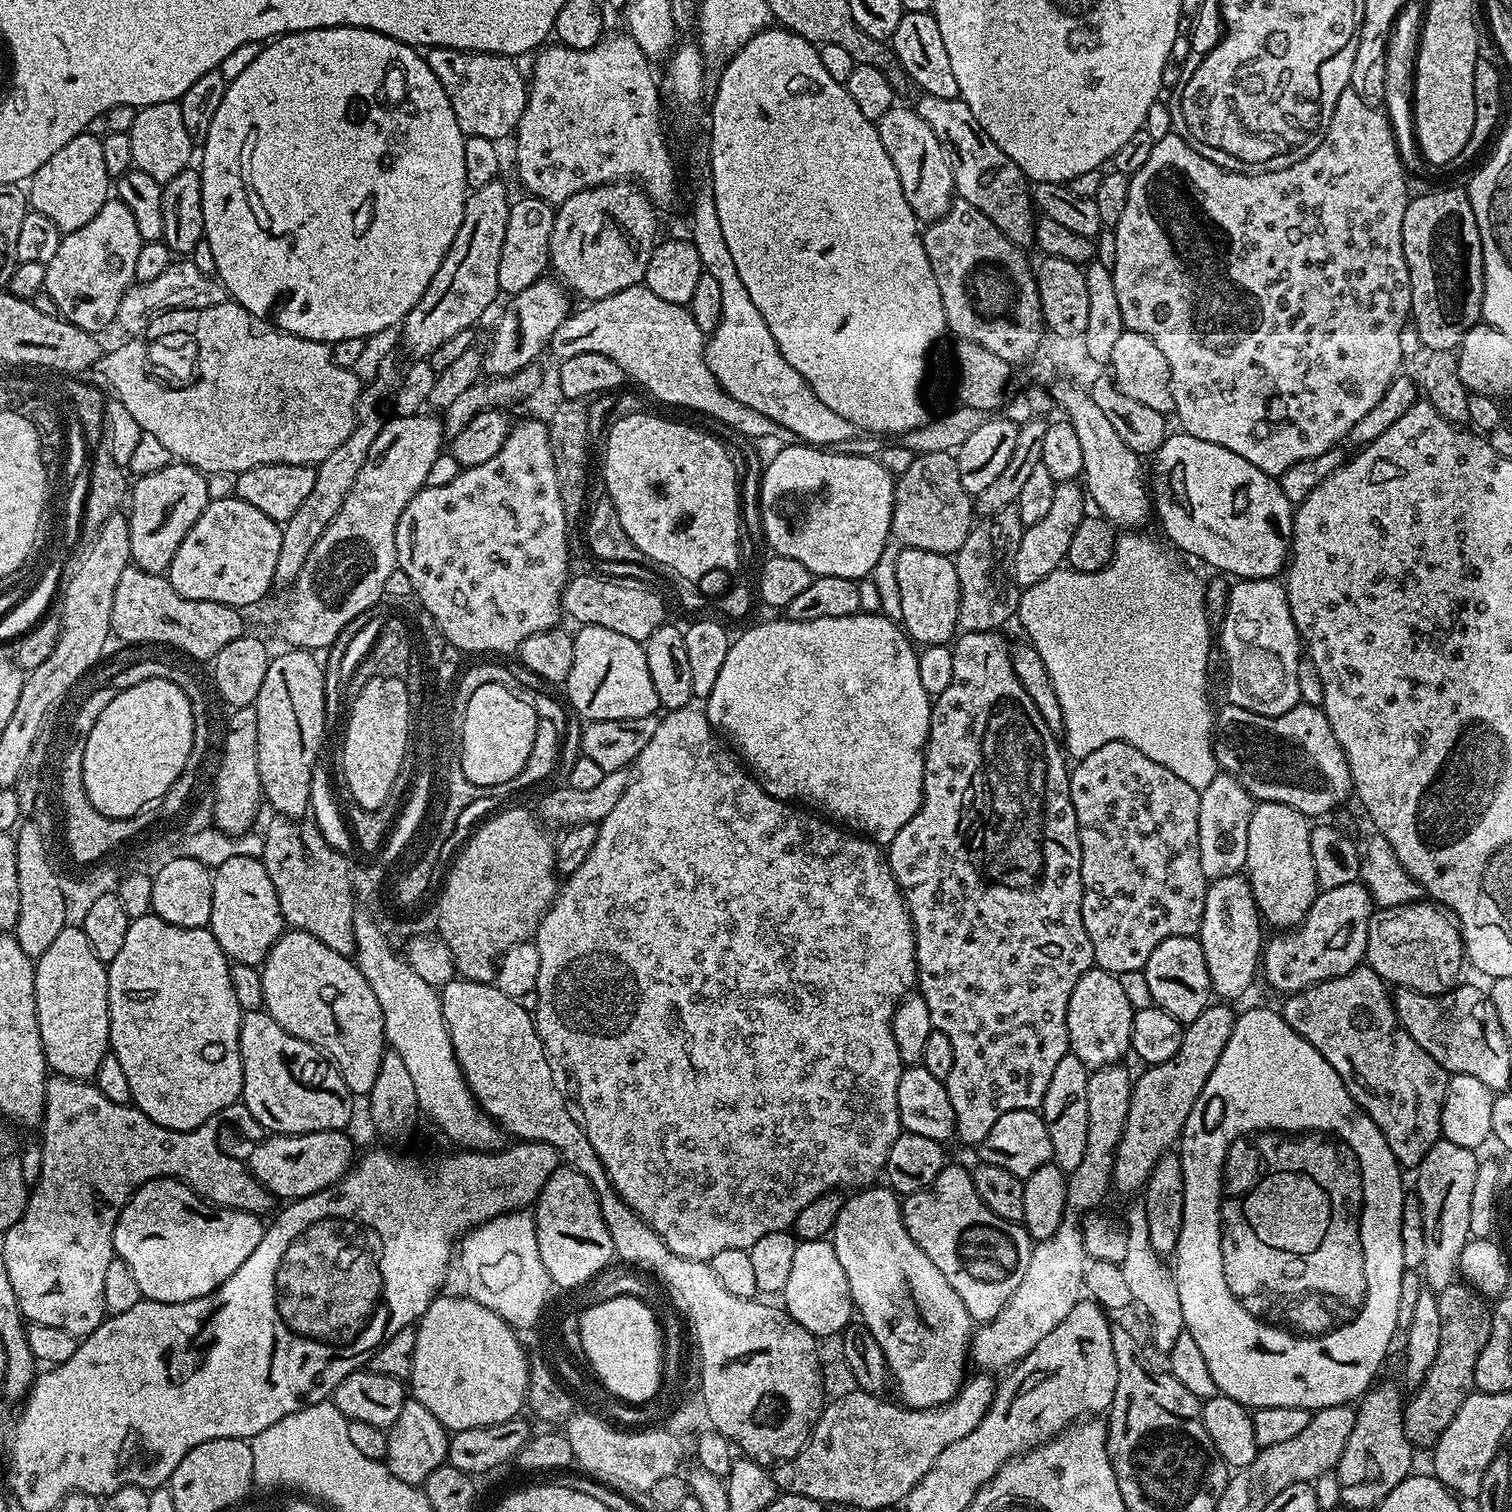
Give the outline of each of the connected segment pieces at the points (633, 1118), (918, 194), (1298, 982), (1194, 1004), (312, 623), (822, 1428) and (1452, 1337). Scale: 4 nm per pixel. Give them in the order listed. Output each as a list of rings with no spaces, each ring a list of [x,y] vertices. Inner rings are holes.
[[[696,706],[673,708],[665,716],[668,717],[663,717],[660,720],[658,730],[654,730],[654,738],[650,738],[650,742],[646,742],[646,746],[642,749],[642,754],[638,754],[638,758],[634,762],[634,771],[631,773],[626,786],[626,794],[622,794],[622,798],[618,798],[618,806],[614,806],[614,810],[610,810],[610,814],[606,814],[606,818],[600,821],[596,829],[594,846],[590,846],[590,854],[586,854],[586,860],[582,862],[582,866],[578,866],[578,870],[574,870],[572,875],[563,881],[562,887],[557,891],[556,899],[548,907],[548,913],[540,920],[540,925],[534,937],[534,943],[539,953],[538,978],[534,989],[534,997],[536,996],[534,1019],[536,1033],[539,1034],[540,1041],[544,1043],[545,1053],[553,1061],[561,1060],[572,1071],[572,1076],[576,1079],[576,1096],[580,1099],[578,1116],[583,1123],[584,1133],[590,1138],[590,1146],[594,1146],[604,1171],[608,1173],[608,1181],[612,1183],[612,1187],[615,1188],[617,1194],[637,1213],[648,1212],[652,1204],[648,1204],[648,1200],[646,1200],[648,1188],[636,1184],[642,1174],[634,1172],[638,1168],[634,1168],[636,1162],[632,1160],[632,1144],[634,1144],[632,1138],[636,1138],[636,1134],[638,1134],[638,1148],[640,1148],[640,1138],[642,1138],[642,1152],[646,1150],[646,1154],[648,1154],[648,1150],[652,1152],[654,1148],[658,1148],[658,1142],[662,1138],[668,1140],[668,1136],[670,1136],[670,1140],[682,1140],[686,1136],[684,1128],[690,1134],[694,1132],[696,1142],[698,1142],[698,1154],[702,1154],[700,1158],[704,1160],[704,1162],[700,1162],[704,1168],[700,1168],[702,1172],[698,1172],[698,1174],[708,1174],[708,1166],[710,1168],[714,1166],[712,1174],[716,1178],[712,1182],[714,1184],[712,1192],[702,1194],[702,1196],[712,1196],[712,1202],[704,1202],[702,1206],[696,1206],[694,1210],[690,1210],[688,1220],[674,1218],[672,1226],[666,1224],[666,1220],[662,1218],[660,1224],[664,1228],[664,1233],[662,1233],[662,1230],[658,1230],[658,1226],[654,1226],[654,1222],[650,1222],[650,1218],[645,1218],[645,1221],[660,1235],[662,1242],[666,1242],[669,1250],[681,1256],[683,1260],[710,1262],[714,1258],[714,1254],[719,1254],[722,1250],[750,1249],[754,1246],[754,1242],[758,1242],[758,1238],[763,1238],[765,1234],[791,1229],[802,1208],[809,1206],[810,1202],[814,1202],[820,1195],[837,1190],[847,1190],[846,1188],[852,1188],[848,1190],[863,1189],[875,1181],[872,1179],[876,1175],[879,1177],[883,1173],[884,1163],[890,1154],[890,1146],[894,1146],[894,1142],[899,1138],[902,1131],[900,1115],[898,1114],[898,1078],[904,1073],[905,1065],[901,1064],[898,1058],[898,1046],[894,1042],[894,1034],[892,1033],[892,1019],[894,1018],[894,1010],[900,1005],[900,1001],[909,995],[918,984],[916,978],[916,939],[912,933],[912,919],[908,913],[908,907],[904,904],[904,896],[900,893],[900,887],[896,885],[896,879],[890,870],[881,845],[859,834],[853,834],[851,831],[845,830],[811,811],[801,810],[791,803],[771,796],[765,788],[761,788],[756,783],[755,779],[735,759],[732,761],[724,753],[723,746],[716,741],[717,733],[709,724],[707,715],[701,709],[699,712]],[[650,1122],[654,1122],[654,1136],[650,1132],[652,1130]],[[656,1122],[670,1122],[670,1126],[666,1124],[666,1130],[664,1130],[664,1124],[662,1124],[662,1130],[660,1130],[660,1124],[658,1124],[658,1130],[656,1130]],[[678,1234],[684,1240],[672,1240]]]
[[[899,104],[888,108],[876,125],[882,144],[898,173],[906,202],[914,210],[917,221],[929,224],[944,216],[954,198],[953,176],[933,130],[922,121],[913,107],[906,108]]]
[[[1364,883],[1325,888],[1310,906],[1306,918],[1287,934],[1276,934],[1262,948],[1262,976],[1283,994],[1301,992],[1323,980],[1350,974],[1361,967],[1367,954],[1367,930],[1374,903]]]
[[[1196,936],[1166,938],[1166,942],[1162,942],[1162,946],[1154,950],[1154,954],[1150,954],[1142,971],[1146,974],[1146,982],[1150,985],[1153,1005],[1178,1018],[1181,1024],[1187,1026],[1208,1007],[1210,997],[1213,995],[1212,983],[1206,970],[1206,958],[1202,954],[1202,946]]]
[[[417,414],[410,417],[393,415],[385,423],[384,429],[374,438],[374,446],[370,446],[370,454],[366,454],[366,462],[362,470],[358,470],[358,478],[354,486],[346,494],[346,502],[342,502],[342,510],[326,526],[322,538],[314,542],[314,550],[310,550],[310,558],[306,558],[302,570],[298,570],[296,583],[291,585],[292,600],[284,600],[281,604],[263,605],[264,616],[276,627],[276,632],[285,640],[285,645],[296,650],[328,650],[337,642],[340,631],[351,620],[359,621],[384,596],[386,578],[398,566],[396,562],[396,527],[398,518],[402,518],[402,510],[424,487],[426,474],[430,474],[430,466],[434,458],[442,455],[446,444],[444,421],[439,415],[424,416]]]
[[[976,1374],[976,1376],[967,1381],[964,1387],[955,1398],[948,1404],[943,1404],[941,1408],[909,1408],[903,1403],[895,1402],[891,1404],[888,1400],[883,1400],[883,1395],[874,1392],[862,1392],[853,1390],[844,1396],[835,1397],[831,1402],[825,1403],[824,1411],[821,1412],[818,1422],[812,1428],[812,1435],[804,1444],[804,1448],[798,1453],[793,1460],[785,1460],[775,1465],[772,1477],[776,1483],[777,1489],[781,1493],[789,1492],[790,1494],[802,1494],[806,1498],[814,1498],[823,1502],[825,1505],[831,1504],[849,1504],[852,1508],[888,1508],[891,1504],[907,1501],[910,1490],[914,1490],[914,1486],[920,1479],[928,1473],[930,1466],[934,1466],[934,1462],[938,1462],[938,1454],[942,1454],[942,1450],[946,1450],[946,1446],[950,1446],[950,1442],[959,1442],[962,1438],[966,1438],[966,1434],[970,1434],[970,1430],[974,1430],[974,1426],[978,1426],[978,1422],[982,1422],[982,1418],[986,1418],[986,1410],[990,1410],[992,1400],[996,1397],[997,1381],[991,1380],[991,1375]]]
[[[1464,1282],[1448,1284],[1436,1297],[1438,1314],[1442,1322],[1442,1342],[1438,1346],[1438,1358],[1426,1374],[1419,1388],[1407,1397],[1404,1405],[1404,1429],[1408,1439],[1417,1449],[1431,1449],[1438,1442],[1442,1430],[1450,1426],[1458,1406],[1476,1388],[1474,1368],[1478,1366],[1478,1354],[1490,1338],[1492,1308],[1489,1301]]]

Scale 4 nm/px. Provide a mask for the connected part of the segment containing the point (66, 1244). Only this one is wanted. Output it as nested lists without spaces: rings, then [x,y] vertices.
[[[53,1075],[49,1079],[46,1086],[44,1123],[42,1125],[44,1140],[39,1141],[40,1149],[42,1150],[40,1177],[36,1185],[31,1189],[28,1205],[22,1214],[22,1218],[18,1218],[18,1222],[14,1222],[14,1226],[10,1226],[2,1236],[2,1240],[4,1240],[2,1255],[6,1258],[6,1274],[10,1274],[10,1282],[14,1286],[14,1295],[18,1298],[18,1306],[22,1310],[25,1321],[41,1324],[42,1326],[58,1326],[58,1330],[66,1330],[66,1334],[83,1338],[89,1336],[106,1319],[104,1303],[102,1302],[102,1290],[106,1286],[106,1269],[109,1268],[110,1262],[114,1259],[114,1226],[118,1222],[122,1210],[128,1205],[128,1199],[132,1197],[132,1193],[139,1190],[147,1180],[175,1178],[182,1181],[183,1184],[189,1184],[199,1196],[203,1196],[208,1203],[214,1204],[218,1208],[242,1210],[258,1217],[263,1217],[264,1212],[269,1211],[268,1213],[271,1213],[273,1211],[274,1197],[272,1193],[263,1184],[259,1184],[252,1174],[252,1169],[248,1167],[243,1159],[235,1160],[234,1157],[227,1156],[220,1149],[220,1144],[216,1141],[216,1128],[214,1125],[215,1123],[209,1122],[189,1132],[170,1130],[169,1128],[158,1126],[158,1122],[146,1118],[146,1114],[142,1114],[142,1110],[132,1104],[110,1102],[110,1098],[106,1098],[106,1094],[102,1094],[102,1090],[98,1090],[95,1083],[86,1080],[71,1080],[68,1076],[57,1075]]]

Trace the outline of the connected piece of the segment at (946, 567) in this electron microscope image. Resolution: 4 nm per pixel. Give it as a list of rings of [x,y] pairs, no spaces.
[[[900,548],[896,556],[896,588],[900,591],[902,627],[917,645],[948,644],[958,632],[960,587],[952,556],[930,554],[930,550]]]

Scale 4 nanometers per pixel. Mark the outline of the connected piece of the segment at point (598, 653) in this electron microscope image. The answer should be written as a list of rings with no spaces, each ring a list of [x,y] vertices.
[[[585,624],[579,631],[574,636],[574,666],[570,666],[566,681],[567,703],[572,703],[585,721],[656,716],[661,707],[646,667],[643,643],[597,624]]]

